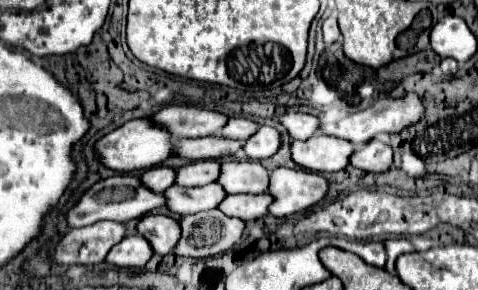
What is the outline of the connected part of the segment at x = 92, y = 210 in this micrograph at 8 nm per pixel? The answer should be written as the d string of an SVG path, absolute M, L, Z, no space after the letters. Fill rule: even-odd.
M111 176L107 180L97 182L91 190L85 192L85 196L81 198L81 202L69 210L67 220L71 228L81 228L81 226L89 226L95 224L99 220L115 220L115 222L129 222L135 218L141 218L145 214L149 214L155 208L163 208L165 206L165 196L161 192L153 192L149 188L145 188L145 184L141 184L139 176Z

